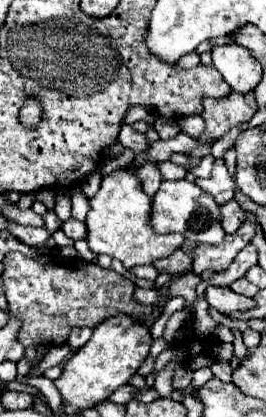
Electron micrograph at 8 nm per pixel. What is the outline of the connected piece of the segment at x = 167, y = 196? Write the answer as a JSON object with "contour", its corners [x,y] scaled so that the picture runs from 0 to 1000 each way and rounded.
{"contour":[[[703,429],[605,439],[598,458],[575,472],[568,544],[590,559],[680,559],[733,583],[831,583],[853,564],[831,540],[831,496],[808,487],[808,477],[786,463],[763,463],[733,439]]]}

